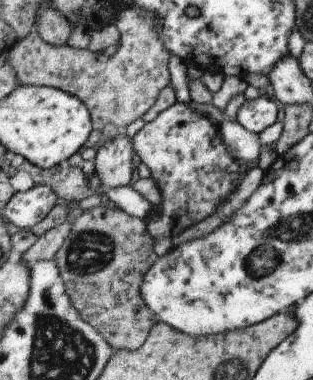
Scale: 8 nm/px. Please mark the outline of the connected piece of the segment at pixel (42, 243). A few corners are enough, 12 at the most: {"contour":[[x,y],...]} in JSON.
{"contour":[[51,228],[17,258],[28,268],[52,260],[70,228]]}

